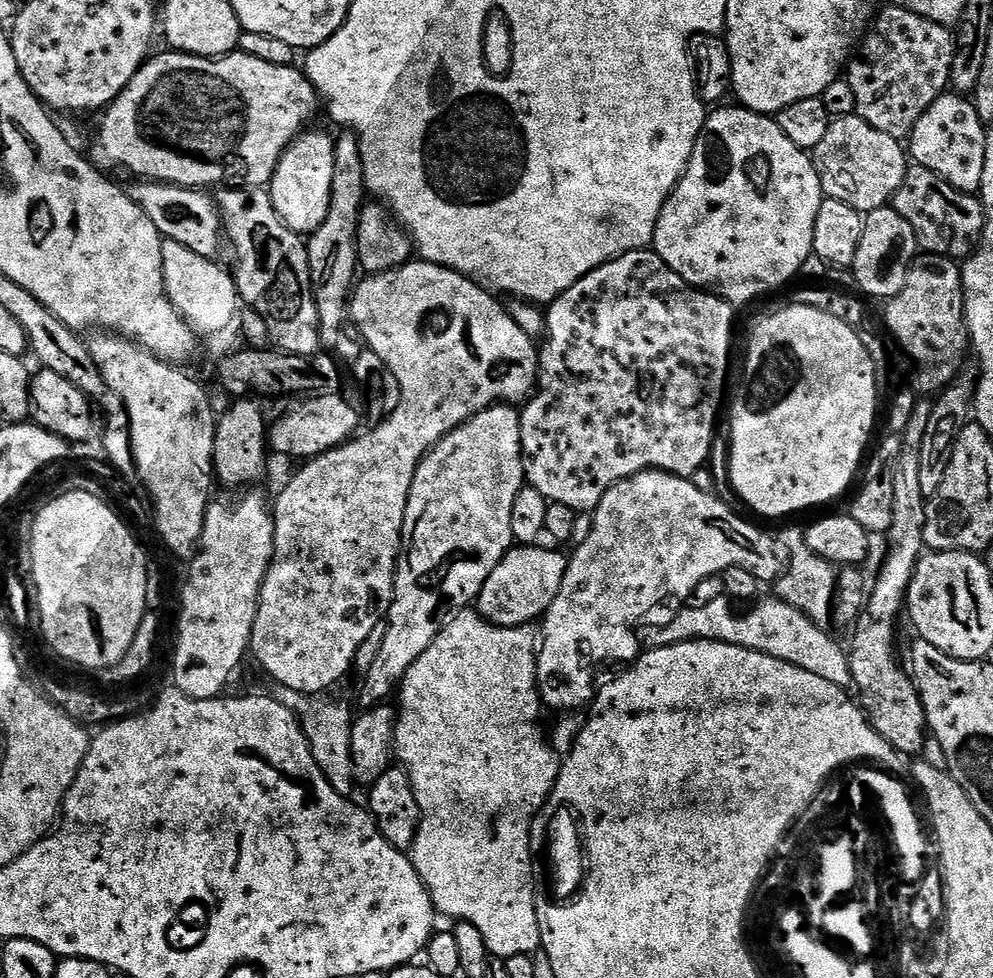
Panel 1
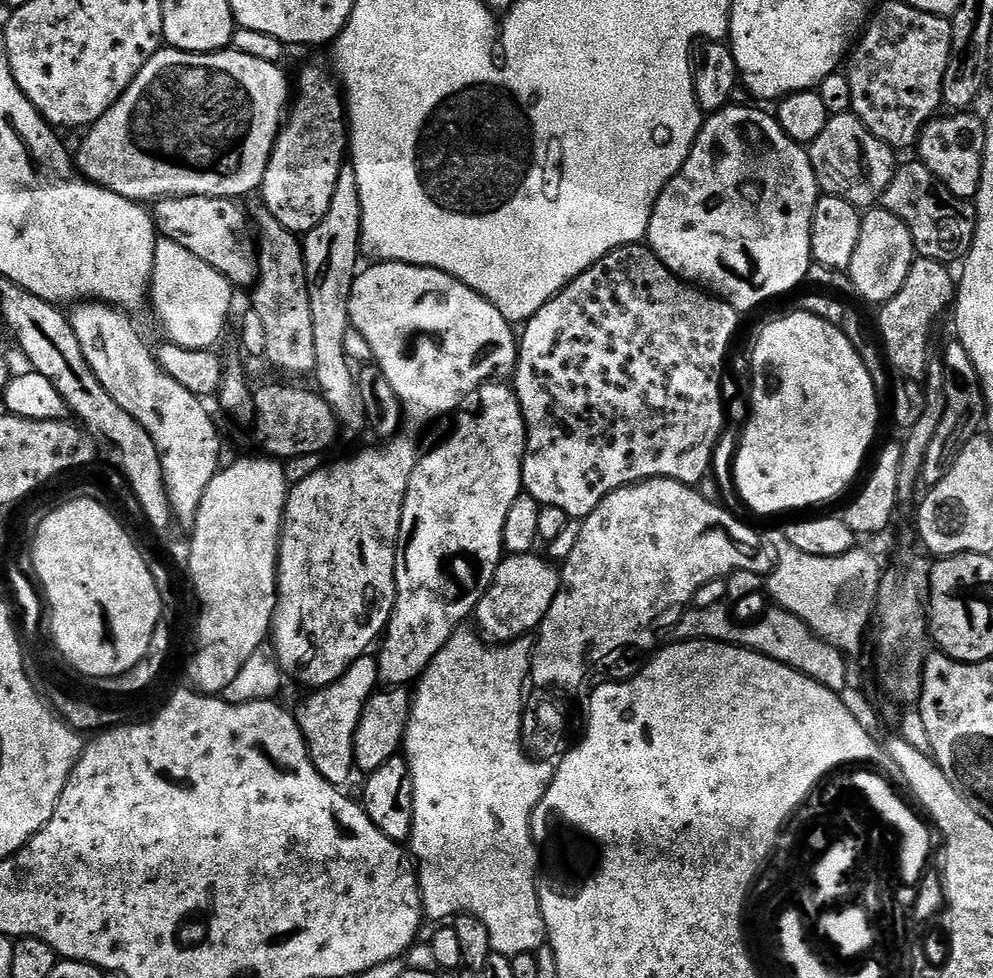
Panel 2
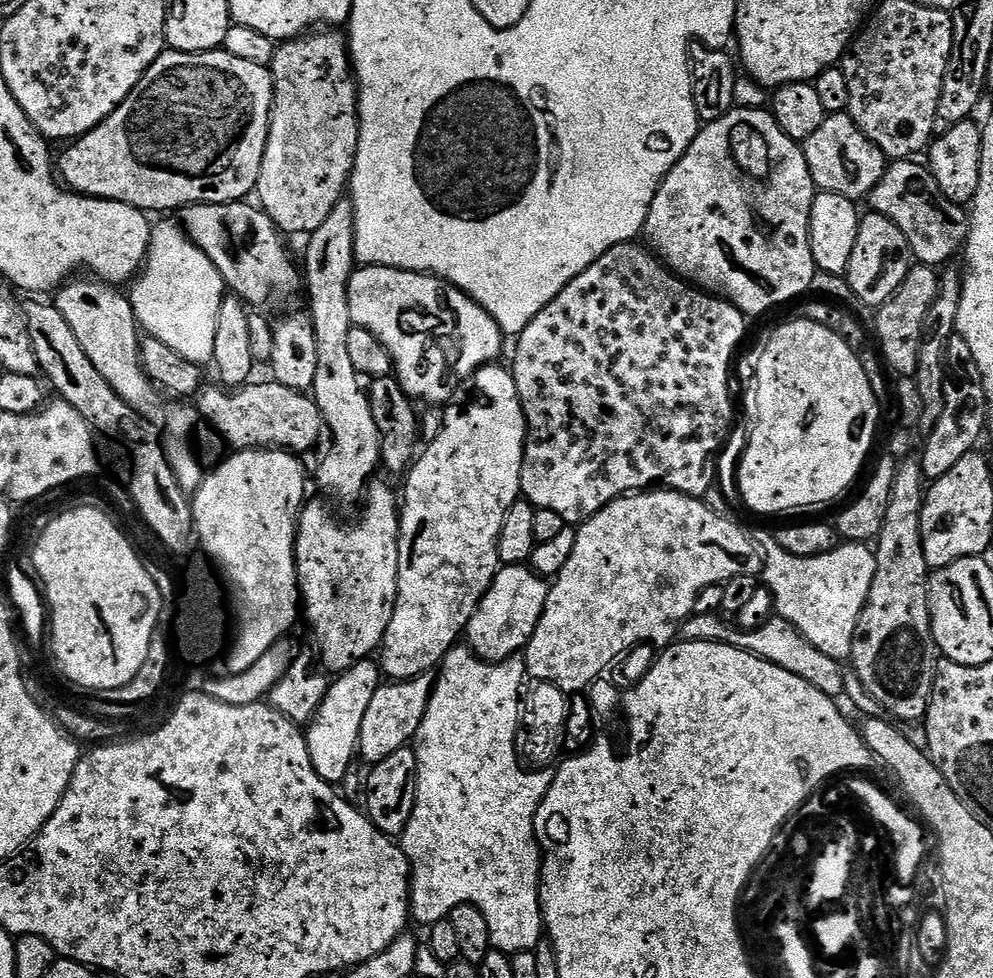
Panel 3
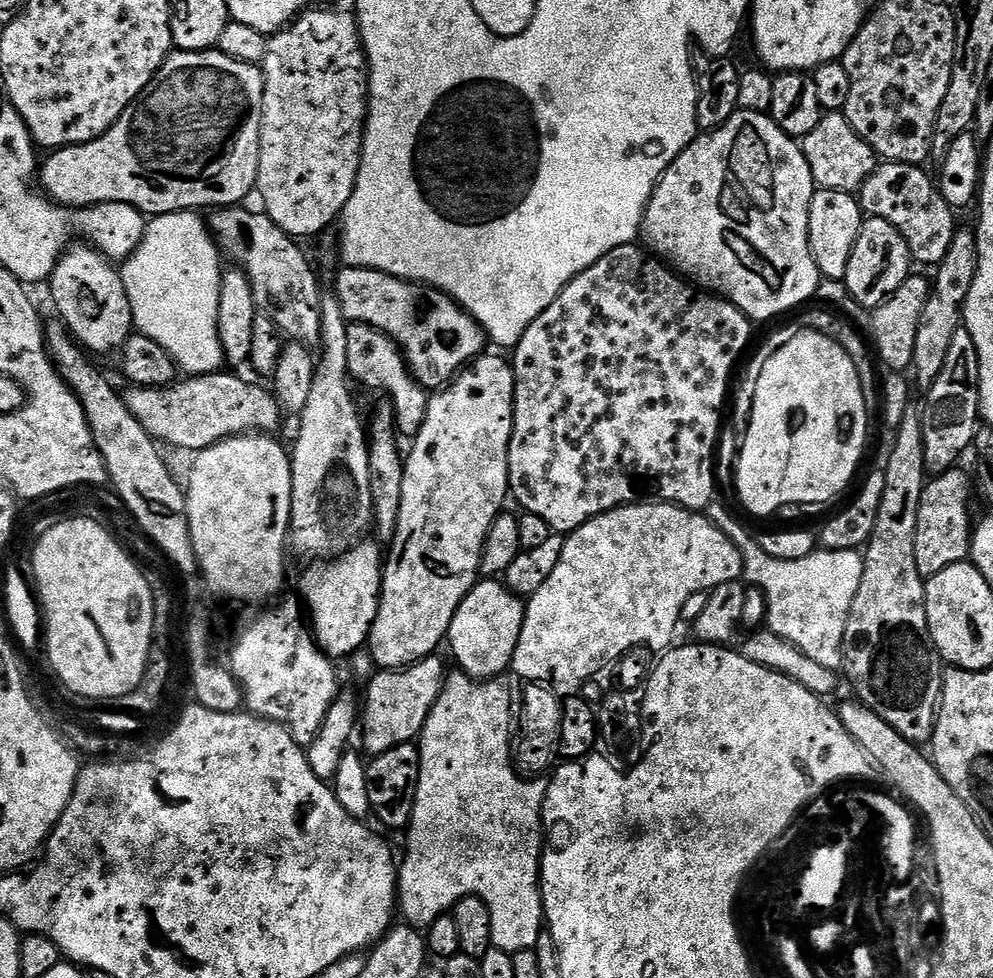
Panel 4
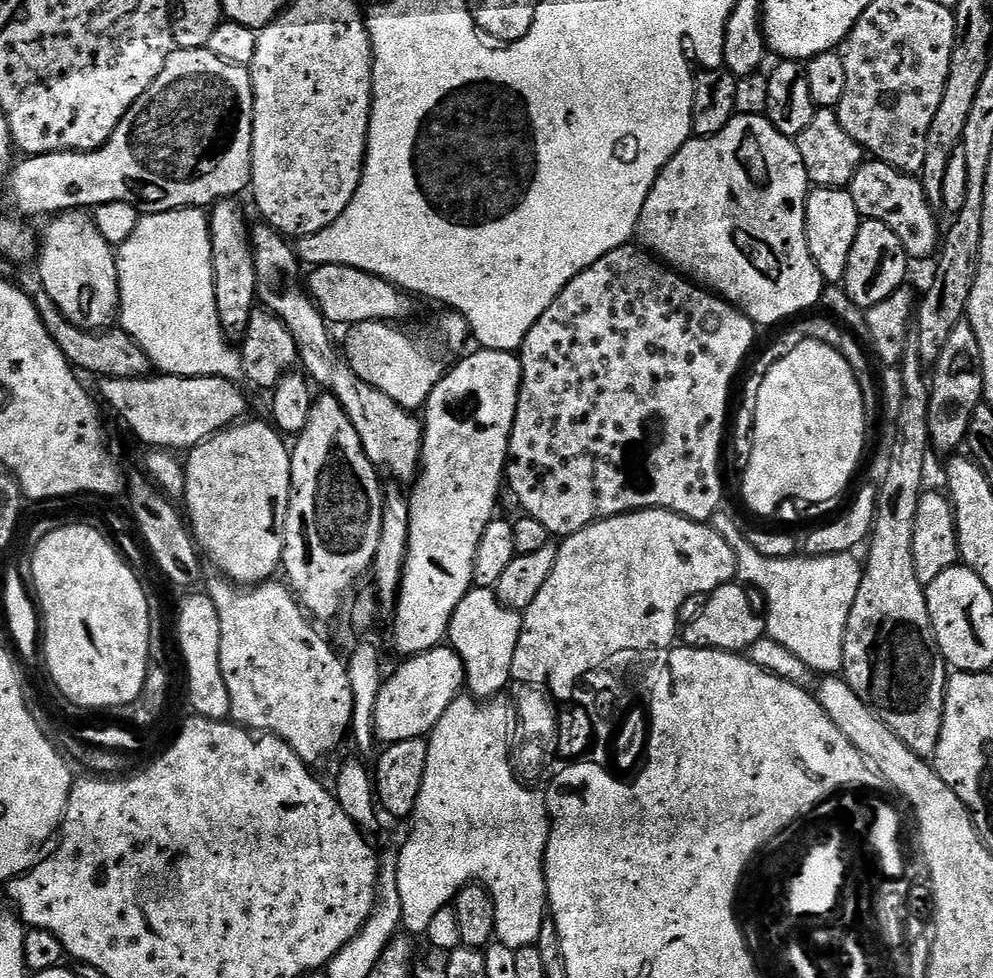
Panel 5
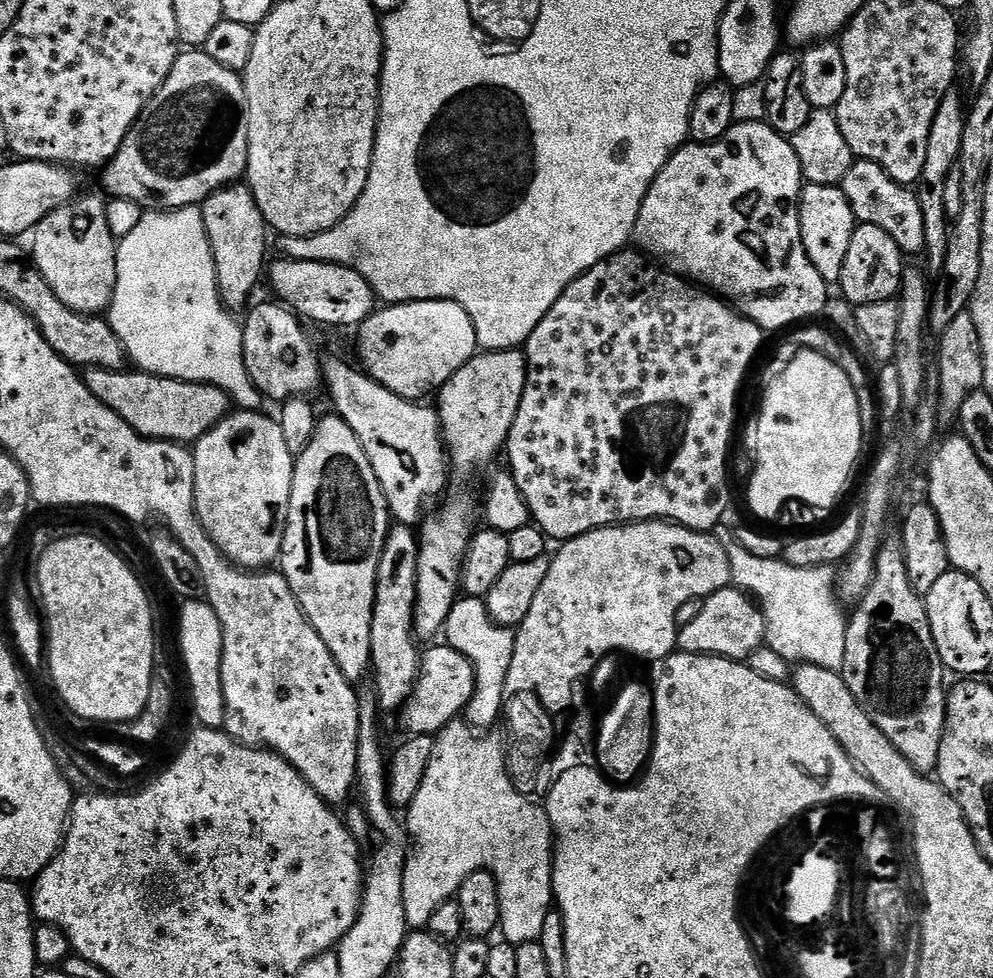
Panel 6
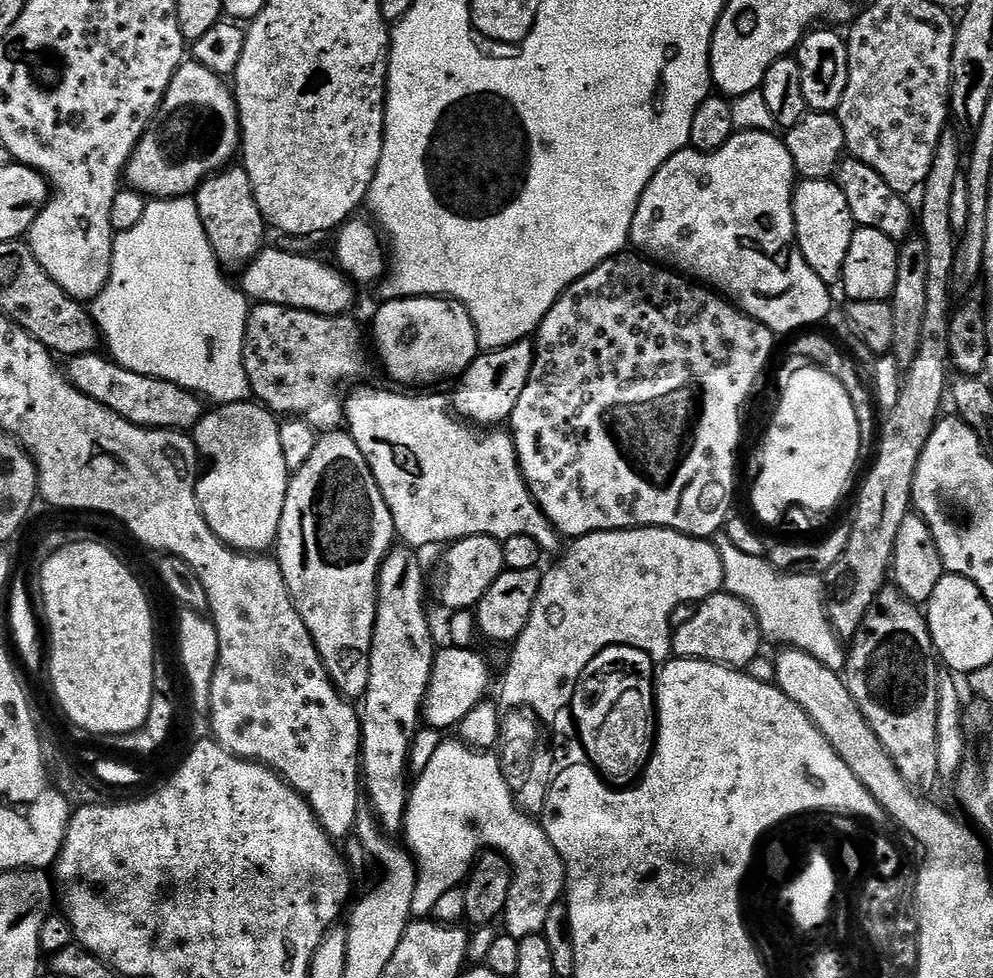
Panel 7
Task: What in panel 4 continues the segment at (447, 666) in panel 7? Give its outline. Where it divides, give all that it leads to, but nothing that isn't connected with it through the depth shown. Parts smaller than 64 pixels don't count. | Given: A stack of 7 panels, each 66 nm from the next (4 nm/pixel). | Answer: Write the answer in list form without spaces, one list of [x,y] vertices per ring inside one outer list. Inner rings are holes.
[[[433,654],[408,668],[377,671],[367,683],[368,698],[362,704],[362,730],[364,726],[364,744],[372,754],[419,737],[424,718],[438,702],[446,679],[446,667],[438,657]]]

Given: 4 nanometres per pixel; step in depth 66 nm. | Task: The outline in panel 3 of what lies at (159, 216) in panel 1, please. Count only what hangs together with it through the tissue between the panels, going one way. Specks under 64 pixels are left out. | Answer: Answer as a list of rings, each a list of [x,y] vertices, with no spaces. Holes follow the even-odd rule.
[[[235,200],[229,204],[189,204],[187,208],[183,209],[179,213],[178,220],[182,225],[185,232],[193,240],[194,243],[199,246],[201,250],[204,251],[206,256],[210,258],[210,262],[214,262],[214,266],[218,271],[224,276],[224,282],[229,293],[235,294],[248,305],[249,309],[252,310],[268,310],[264,308],[288,308],[284,310],[292,310],[296,303],[301,303],[302,300],[302,272],[296,264],[292,261],[292,256],[288,253],[288,248],[284,245],[285,237],[282,235],[279,228],[277,228],[274,221],[269,218],[264,212],[264,209],[257,206],[255,203],[248,204],[252,202],[245,202],[244,200]]]

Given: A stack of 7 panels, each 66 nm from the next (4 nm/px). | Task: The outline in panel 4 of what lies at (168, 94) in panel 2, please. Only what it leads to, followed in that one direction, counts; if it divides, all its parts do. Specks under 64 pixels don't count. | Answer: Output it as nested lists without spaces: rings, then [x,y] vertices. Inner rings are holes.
[[[209,50],[206,52],[182,52],[173,51],[164,59],[164,64],[154,74],[154,78],[122,110],[118,122],[106,130],[98,138],[94,138],[85,144],[70,144],[62,148],[57,148],[51,153],[48,161],[41,163],[38,168],[38,184],[46,193],[49,200],[64,205],[65,208],[86,208],[90,204],[125,204],[134,206],[139,212],[144,213],[145,217],[165,216],[171,212],[190,212],[193,210],[204,210],[200,208],[215,209],[217,206],[236,206],[248,195],[253,195],[258,178],[258,158],[260,157],[260,135],[262,134],[262,98],[264,97],[264,73],[255,64],[238,62],[230,58],[219,50]]]

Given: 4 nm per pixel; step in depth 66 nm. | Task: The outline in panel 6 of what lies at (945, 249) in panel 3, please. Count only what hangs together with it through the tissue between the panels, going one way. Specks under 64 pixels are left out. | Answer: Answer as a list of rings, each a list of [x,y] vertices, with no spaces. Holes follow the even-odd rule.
[[[857,159],[850,166],[842,187],[857,224],[869,224],[878,226],[878,230],[886,230],[886,234],[890,234],[890,238],[898,242],[901,252],[909,257],[924,252],[926,221],[922,218],[922,206],[918,202],[916,192],[909,185],[891,180],[886,170],[882,170],[882,166],[869,160]]]

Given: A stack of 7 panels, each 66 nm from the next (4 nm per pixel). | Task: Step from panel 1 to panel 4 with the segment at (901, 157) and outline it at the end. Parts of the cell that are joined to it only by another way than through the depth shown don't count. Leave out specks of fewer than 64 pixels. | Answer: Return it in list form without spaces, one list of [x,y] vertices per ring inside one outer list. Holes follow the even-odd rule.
[[[843,112],[821,115],[818,126],[802,138],[804,157],[820,188],[855,193],[878,166],[876,151],[850,126]]]

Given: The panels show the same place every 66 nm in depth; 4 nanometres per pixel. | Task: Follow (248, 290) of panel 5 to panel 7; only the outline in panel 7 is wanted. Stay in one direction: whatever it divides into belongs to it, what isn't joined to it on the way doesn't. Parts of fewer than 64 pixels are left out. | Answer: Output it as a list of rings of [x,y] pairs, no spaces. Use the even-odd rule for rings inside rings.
[[[229,166],[217,172],[215,176],[208,177],[196,189],[194,199],[198,214],[202,218],[202,226],[210,238],[210,246],[225,269],[243,269],[258,253],[264,251],[264,216],[258,210],[250,178],[243,166]]]

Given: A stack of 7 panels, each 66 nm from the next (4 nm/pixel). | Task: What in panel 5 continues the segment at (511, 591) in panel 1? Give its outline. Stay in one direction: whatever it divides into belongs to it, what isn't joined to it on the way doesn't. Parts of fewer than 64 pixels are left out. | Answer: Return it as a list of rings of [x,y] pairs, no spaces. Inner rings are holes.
[[[473,587],[466,598],[458,602],[458,610],[454,610],[446,640],[462,658],[467,691],[477,701],[497,697],[505,691],[507,684],[513,683],[514,650],[518,650],[518,638],[521,634],[521,613],[506,607],[493,589]]]

